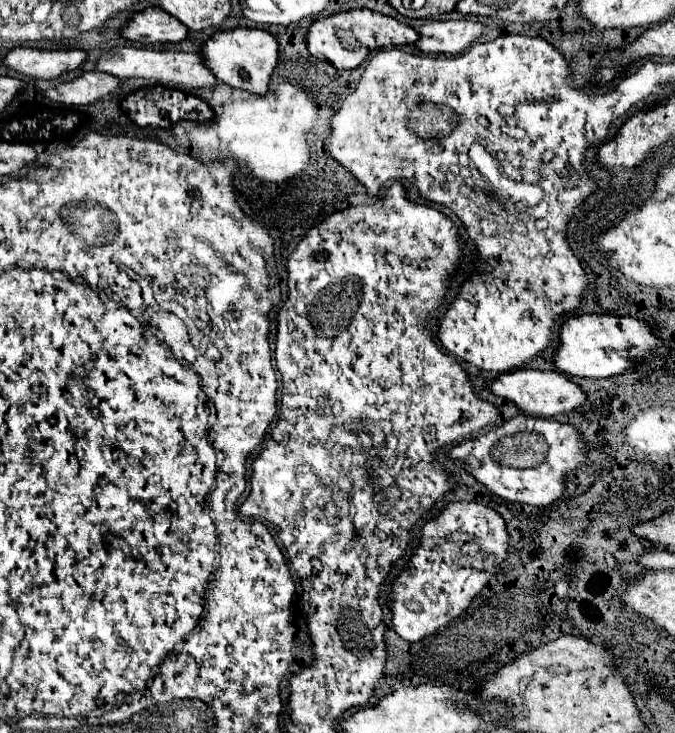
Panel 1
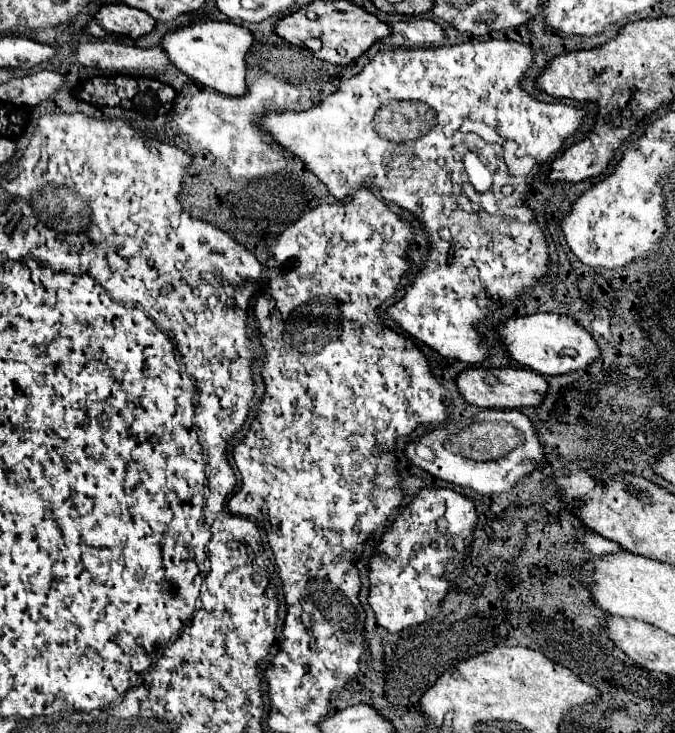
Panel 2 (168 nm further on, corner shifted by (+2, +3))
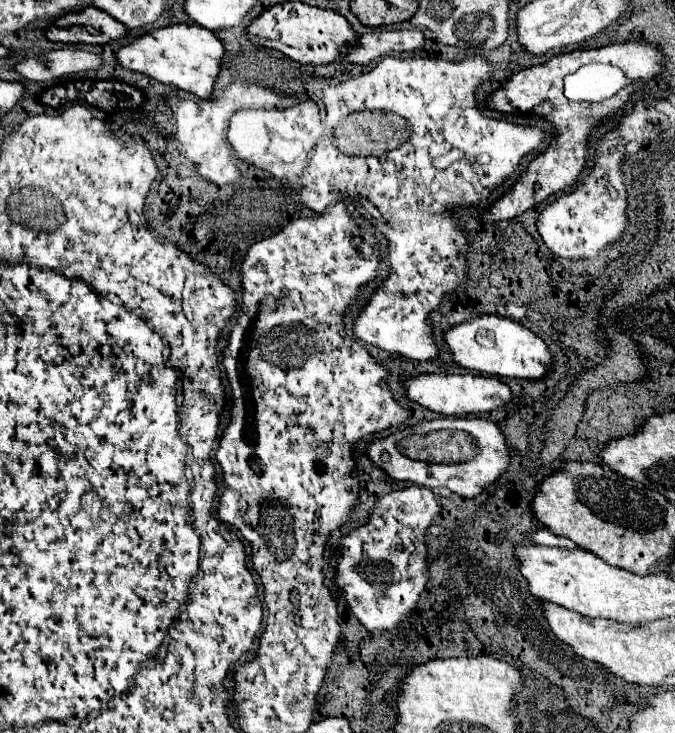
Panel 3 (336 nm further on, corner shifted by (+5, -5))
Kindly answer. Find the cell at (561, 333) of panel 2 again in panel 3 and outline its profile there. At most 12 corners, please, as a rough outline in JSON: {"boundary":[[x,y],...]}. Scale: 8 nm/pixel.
{"boundary":[[480,314],[444,332],[454,364],[488,376],[542,378],[546,344]]}

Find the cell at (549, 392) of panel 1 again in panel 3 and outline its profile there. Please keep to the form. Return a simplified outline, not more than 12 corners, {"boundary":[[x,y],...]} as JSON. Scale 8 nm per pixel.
{"boundary":[[418,374],[406,396],[436,414],[504,406],[512,392],[492,376]]}

